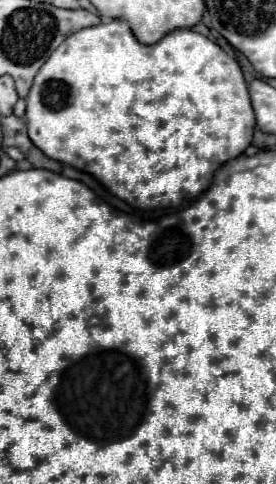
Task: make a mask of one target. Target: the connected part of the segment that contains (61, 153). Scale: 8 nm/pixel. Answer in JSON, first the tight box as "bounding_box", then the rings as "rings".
{"bounding_box":[25,19,255,210],"rings":[[[111,19],[107,23],[99,23],[95,27],[85,27],[77,33],[69,35],[51,53],[47,63],[35,75],[31,91],[27,95],[27,113],[25,113],[25,117],[27,117],[27,129],[31,125],[29,139],[47,157],[51,157],[51,159],[55,159],[63,165],[75,167],[79,171],[91,173],[115,197],[127,201],[127,204],[134,208],[148,210],[167,209],[179,205],[183,200],[199,197],[205,192],[205,189],[209,189],[209,185],[213,181],[213,175],[221,165],[225,165],[227,161],[237,159],[239,155],[243,155],[243,151],[251,145],[253,133],[255,133],[255,115],[253,115],[249,89],[247,89],[247,83],[243,79],[241,67],[217,43],[213,43],[205,35],[195,33],[191,29],[177,29],[177,31],[167,33],[161,41],[157,41],[153,45],[141,45],[135,39],[135,35],[131,33],[127,21],[123,21],[123,19]]]}

